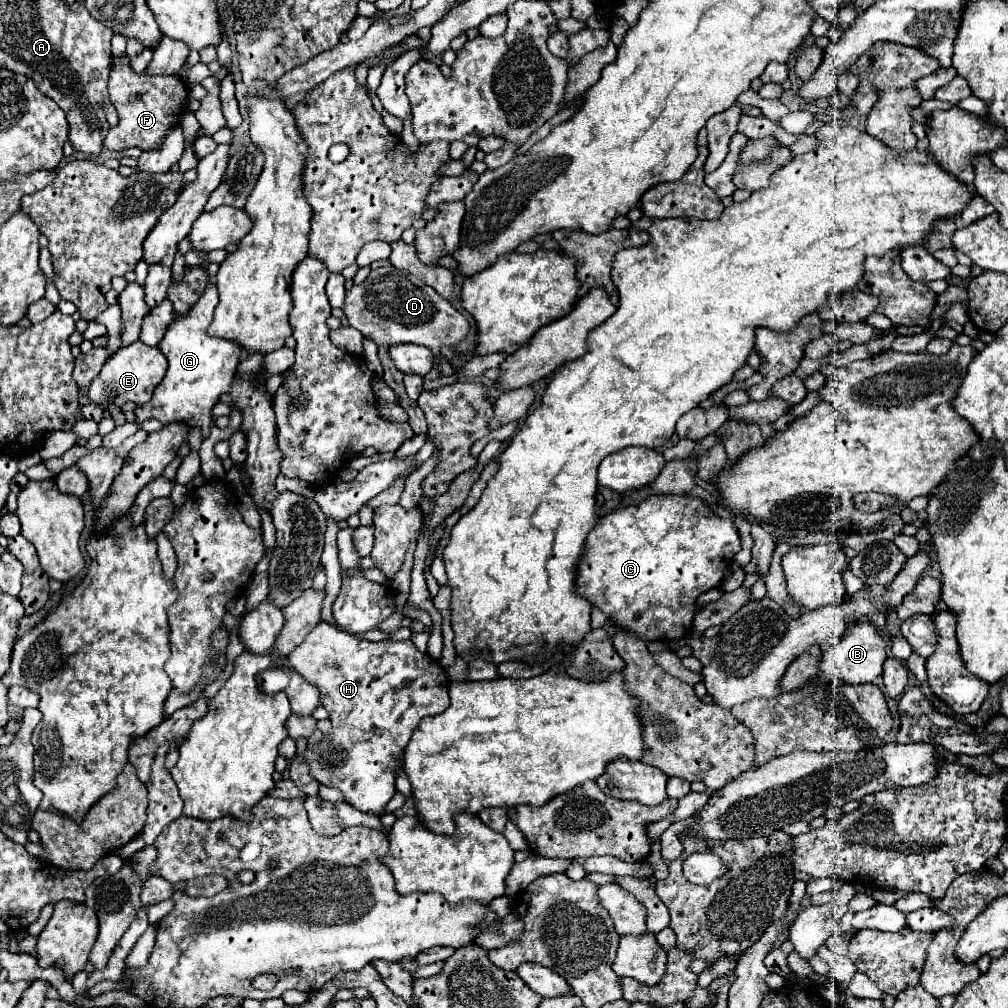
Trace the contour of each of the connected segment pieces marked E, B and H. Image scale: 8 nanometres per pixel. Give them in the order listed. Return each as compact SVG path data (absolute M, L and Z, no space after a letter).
M141 340L131 342L129 346L125 346L123 350L119 350L119 354L115 354L115 358L109 358L101 372L91 380L89 384L89 400L93 404L99 404L103 410L107 410L111 404L115 406L123 406L125 402L135 402L135 404L145 404L151 400L155 386L163 380L167 372L167 358L165 354L161 354L159 348L151 348L147 344L143 344Z
M865 620L861 624L851 626L847 634L827 654L823 654L819 678L831 682L851 682L851 684L873 682L877 676L881 676L885 658L887 658L885 634L881 634L869 620Z
M321 622L319 626L315 626L315 630L311 630L311 634L305 638L305 642L301 646L297 646L291 654L291 664L293 668L311 684L315 684L321 692L321 704L327 708L329 712L329 718L333 722L333 734L331 736L325 736L321 744L317 744L315 748L307 748L305 756L309 760L309 766L311 766L311 776L315 776L321 784L325 786L337 786L343 794L345 794L345 800L355 806L357 810L361 812L367 812L367 814L381 814L383 806L393 798L395 794L395 778L397 778L397 768L403 768L403 754L405 754L405 746L409 744L413 732L417 730L419 722L425 718L425 716L437 716L441 712L447 710L449 706L449 694L447 694L447 686L449 686L449 678L445 674L445 670L441 668L441 664L437 660L433 660L431 656L427 654L421 654L415 644L411 640L385 640L385 642L369 642L369 640L359 640L339 628L335 628L333 624L327 624L327 622Z

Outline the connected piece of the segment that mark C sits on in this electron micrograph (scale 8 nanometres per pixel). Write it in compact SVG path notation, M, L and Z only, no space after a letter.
M653 494L653 496L645 498L643 502L629 504L625 508L617 508L617 510L605 514L599 520L599 526L587 538L587 554L583 554L583 560L577 566L577 588L579 588L579 594L585 594L587 600L591 600L591 604L599 606L615 622L615 626L621 626L625 630L637 632L643 638L647 638L649 642L651 640L673 640L673 638L679 638L679 636L689 634L691 622L693 622L693 616L695 616L695 602L697 602L699 594L703 594L703 592L707 592L711 588L721 586L723 572L729 568L733 556L739 550L741 550L741 540L739 540L739 532L737 532L733 520L731 518L717 516L711 510L711 506L705 504L703 498L691 496L691 494Z

